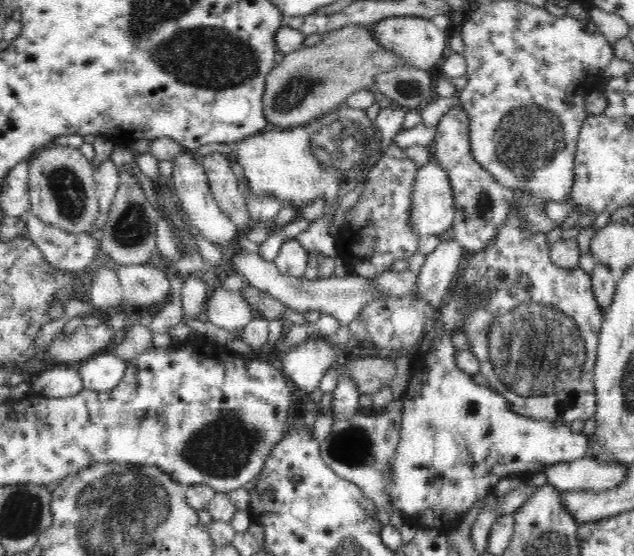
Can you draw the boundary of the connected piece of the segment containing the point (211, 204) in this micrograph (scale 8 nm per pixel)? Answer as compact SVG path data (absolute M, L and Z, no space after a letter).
M183 148L172 160L172 185L177 193L177 197L179 197L179 201L183 205L183 210L187 212L191 223L193 223L206 241L219 247L221 253L228 257L229 254L237 250L238 244L236 237L239 236L240 231L237 225L235 225L235 222L229 219L229 216L225 215L219 208L217 202L215 202L213 195L210 193L208 177L202 163L195 156L195 152L187 148Z

